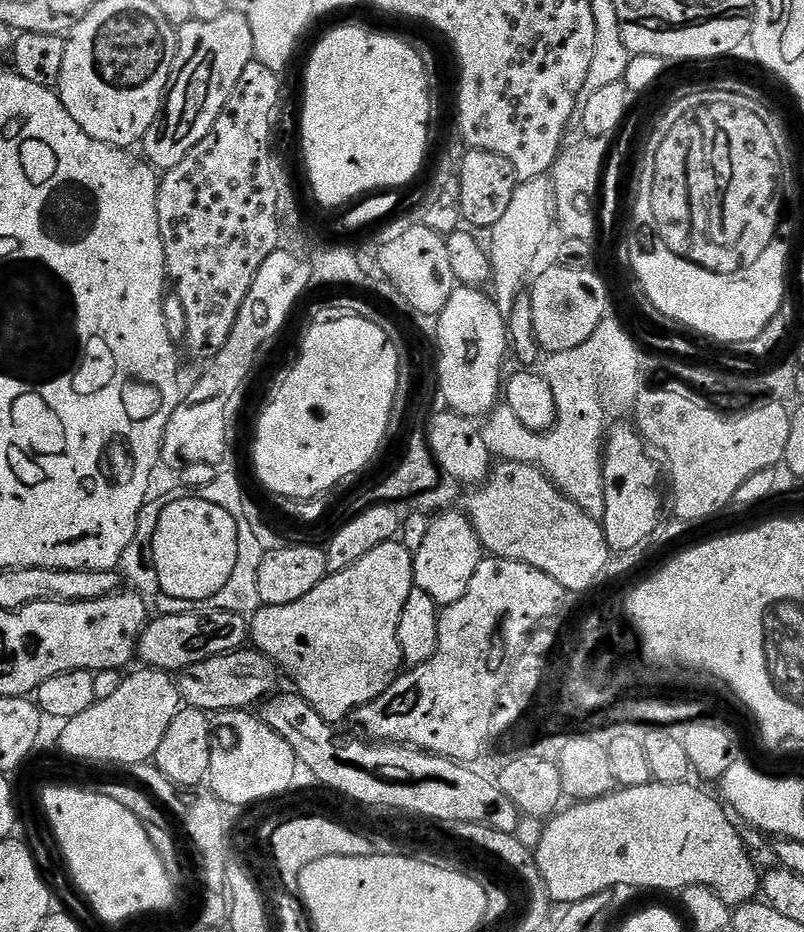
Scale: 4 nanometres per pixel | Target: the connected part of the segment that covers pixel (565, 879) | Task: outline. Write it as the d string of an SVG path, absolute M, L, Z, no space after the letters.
M653 782L646 786L620 788L619 790L609 792L607 796L599 796L596 800L576 802L568 807L572 808L566 809L567 807L565 807L559 815L549 819L547 823L543 825L540 833L540 841L536 849L534 849L536 865L542 874L542 878L546 882L549 901L555 902L555 900L557 900L558 903L562 904L561 906L569 906L582 902L583 899L590 898L592 895L596 895L599 892L612 892L614 888L625 884L635 890L653 888L656 892L675 892L675 894L680 894L685 888L704 887L710 889L726 905L739 906L741 904L753 903L753 901L757 899L758 893L761 891L761 873L748 856L746 846L743 845L742 838L740 838L736 832L736 828L733 824L734 820L730 815L729 809L725 807L716 796L714 798L710 793L703 792L700 788L695 788L692 782L685 782L683 784L658 784Z

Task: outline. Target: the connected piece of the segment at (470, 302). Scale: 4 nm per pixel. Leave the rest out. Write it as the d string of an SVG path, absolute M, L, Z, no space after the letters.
M457 286L450 302L440 311L436 324L436 344L440 347L440 361L436 372L440 375L440 392L449 409L473 418L487 417L497 407L502 396L502 377L504 372L504 355L509 355L508 321L505 313L496 305L495 299L487 291L476 286Z

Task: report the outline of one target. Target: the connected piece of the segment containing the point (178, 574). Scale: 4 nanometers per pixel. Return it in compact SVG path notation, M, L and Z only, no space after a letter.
M188 494L185 500L168 500L158 518L158 530L150 538L152 566L156 570L156 580L160 583L160 592L170 598L192 600L208 599L217 595L234 574L238 559L238 526L234 518L216 506L213 502L199 499L196 494Z

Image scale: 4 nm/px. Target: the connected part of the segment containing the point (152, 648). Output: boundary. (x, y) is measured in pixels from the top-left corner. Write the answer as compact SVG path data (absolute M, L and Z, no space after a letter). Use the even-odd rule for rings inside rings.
M208 612L157 615L149 619L144 633L136 643L136 656L141 665L156 668L159 672L179 674L185 668L206 658L221 656L243 649L250 640L250 624L238 613ZM245 643L245 644L244 644Z

